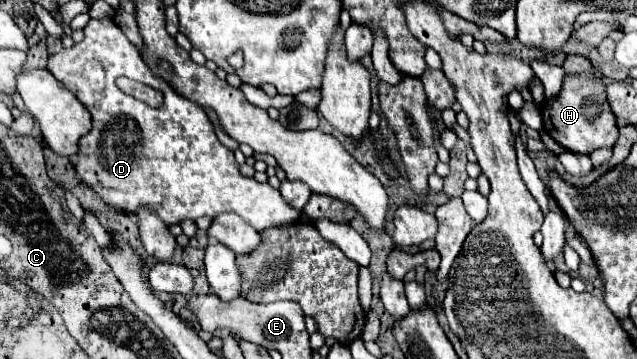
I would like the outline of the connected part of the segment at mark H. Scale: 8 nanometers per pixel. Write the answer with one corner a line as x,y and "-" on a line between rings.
594,71
566,77
560,95
542,107
542,119
544,131
572,153
592,153
602,147
612,149
618,139
616,117
606,103
604,85
600,83
600,77
594,75

